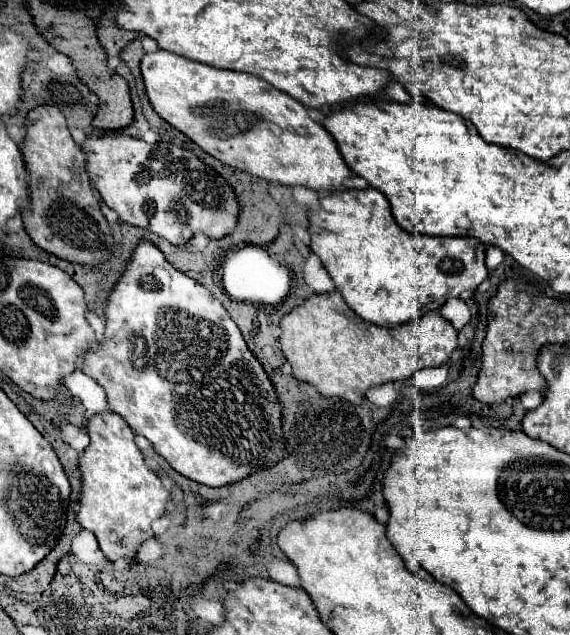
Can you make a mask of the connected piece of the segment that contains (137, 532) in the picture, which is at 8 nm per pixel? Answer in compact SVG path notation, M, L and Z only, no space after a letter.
M117 413L89 417L87 431L91 443L83 451L79 463L83 475L83 497L77 521L83 529L93 531L101 551L111 563L119 559L135 561L139 545L153 537L151 523L167 513L171 493L163 487L161 479L147 469L143 453L133 441L133 431Z

